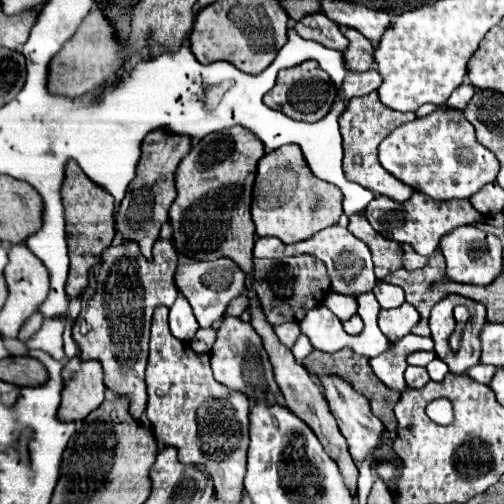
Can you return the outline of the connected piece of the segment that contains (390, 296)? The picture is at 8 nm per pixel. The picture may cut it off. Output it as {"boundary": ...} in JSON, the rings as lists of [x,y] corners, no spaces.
{"boundary":[[[380,282],[374,286],[374,294],[382,308],[396,308],[404,302],[404,290],[400,286],[392,286],[386,282]]]}

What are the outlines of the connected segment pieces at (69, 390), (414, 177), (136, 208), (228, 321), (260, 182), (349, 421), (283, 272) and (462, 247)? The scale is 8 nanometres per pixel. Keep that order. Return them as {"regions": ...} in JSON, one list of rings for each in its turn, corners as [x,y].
{"regions":[[[[72,358],[64,366],[62,374],[64,388],[56,418],[60,418],[62,422],[84,420],[84,416],[88,416],[92,410],[100,406],[106,394],[100,362],[96,360],[82,362],[80,358]]],[[[442,106],[424,118],[402,124],[378,146],[378,160],[384,170],[410,188],[434,198],[470,198],[476,190],[496,180],[500,164],[488,148],[476,142],[474,128],[460,110]]],[[[160,130],[150,132],[142,146],[142,156],[136,166],[136,178],[130,182],[124,202],[116,210],[116,232],[124,240],[134,240],[144,252],[144,258],[152,258],[152,244],[158,238],[162,224],[168,220],[168,210],[176,198],[174,190],[174,172],[180,160],[190,152],[190,138],[176,134],[162,134]]],[[[224,316],[222,328],[218,330],[218,338],[210,352],[210,366],[216,382],[224,384],[230,390],[246,394],[254,402],[260,402],[260,400],[276,402],[276,398],[280,396],[280,388],[276,386],[268,354],[262,348],[262,340],[254,332],[250,322],[242,322],[240,318],[234,318],[234,316]]],[[[282,146],[258,162],[256,186],[252,188],[252,222],[256,236],[274,236],[284,244],[308,240],[324,226],[338,224],[342,216],[342,194],[336,186],[318,180],[304,162],[298,146]]],[[[326,374],[326,376],[318,376],[318,380],[320,380],[320,386],[322,386],[324,398],[328,400],[328,410],[336,418],[338,428],[340,428],[342,436],[346,438],[346,442],[348,442],[350,456],[352,458],[366,458],[378,446],[384,424],[372,414],[368,400],[358,390],[354,390],[344,378],[334,376],[334,374]]],[[[306,254],[278,260],[254,258],[254,290],[268,322],[278,326],[284,322],[300,322],[310,308],[322,304],[326,292],[330,290],[330,278],[326,266]]],[[[458,226],[440,240],[440,250],[446,258],[446,276],[460,284],[490,284],[502,270],[502,240],[478,226]]]]}

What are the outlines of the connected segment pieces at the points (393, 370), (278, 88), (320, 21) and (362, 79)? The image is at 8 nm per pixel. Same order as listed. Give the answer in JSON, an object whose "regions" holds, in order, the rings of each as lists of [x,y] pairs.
{"regions":[[[[406,334],[398,340],[390,340],[390,348],[376,358],[372,358],[372,370],[374,374],[394,390],[404,392],[406,382],[404,382],[404,366],[406,366],[406,356],[412,352],[420,350],[432,350],[432,338],[422,338],[414,334]]],[[[306,60],[304,64],[288,70],[280,70],[276,78],[276,86],[264,96],[264,104],[272,110],[280,110],[294,120],[316,122],[324,118],[336,100],[336,86],[330,76],[318,66],[316,60]]],[[[322,12],[316,14],[308,14],[302,20],[298,20],[294,24],[294,30],[300,38],[306,40],[314,40],[314,42],[322,42],[322,46],[332,48],[332,50],[346,50],[348,40],[344,38],[344,34],[340,32],[338,24],[334,24],[330,18],[326,18]]],[[[368,70],[368,72],[350,72],[348,78],[344,78],[338,96],[348,102],[350,98],[356,96],[366,96],[370,92],[376,90],[376,86],[380,86],[380,74],[376,70]]]]}

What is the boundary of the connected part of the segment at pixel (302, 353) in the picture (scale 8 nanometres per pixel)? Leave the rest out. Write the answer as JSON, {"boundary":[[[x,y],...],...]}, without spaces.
{"boundary":[[[301,334],[297,339],[296,343],[292,347],[291,351],[296,360],[303,360],[314,348],[310,344],[308,337]]]}

